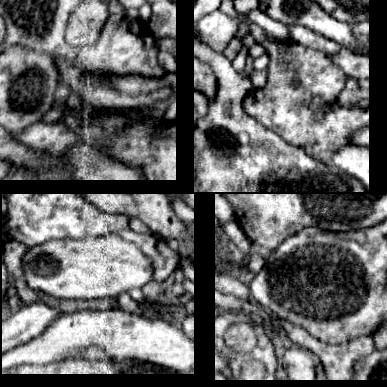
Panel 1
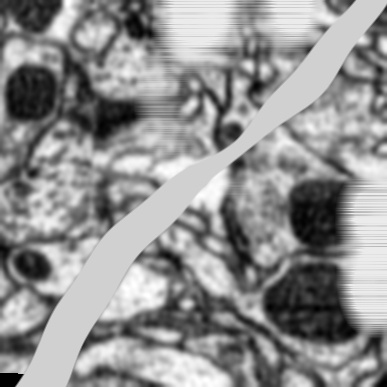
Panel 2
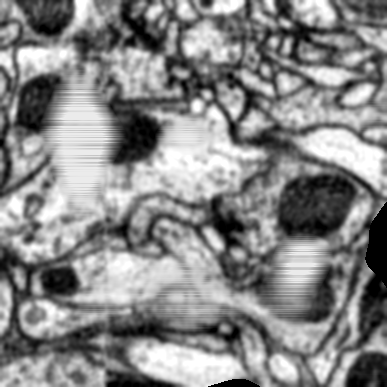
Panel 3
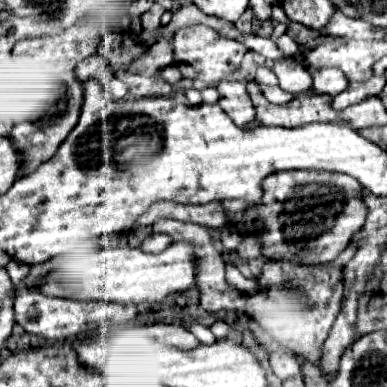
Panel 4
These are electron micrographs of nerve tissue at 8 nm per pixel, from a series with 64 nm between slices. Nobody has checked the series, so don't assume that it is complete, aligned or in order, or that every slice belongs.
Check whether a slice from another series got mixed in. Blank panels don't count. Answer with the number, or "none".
none

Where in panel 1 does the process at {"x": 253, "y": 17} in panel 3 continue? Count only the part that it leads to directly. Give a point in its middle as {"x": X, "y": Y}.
{"x": 289, "y": 110}

